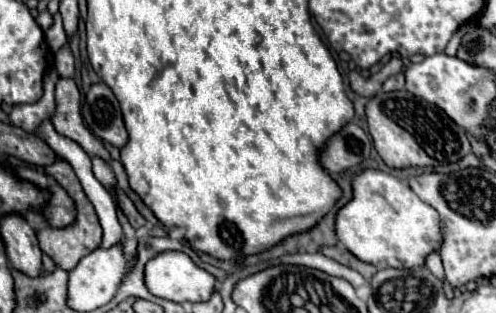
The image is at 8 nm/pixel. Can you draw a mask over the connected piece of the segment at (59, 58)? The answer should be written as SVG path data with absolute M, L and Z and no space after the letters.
M63 45L57 53L55 53L55 67L59 77L73 77L75 75L75 61L73 61L73 53L69 45Z

